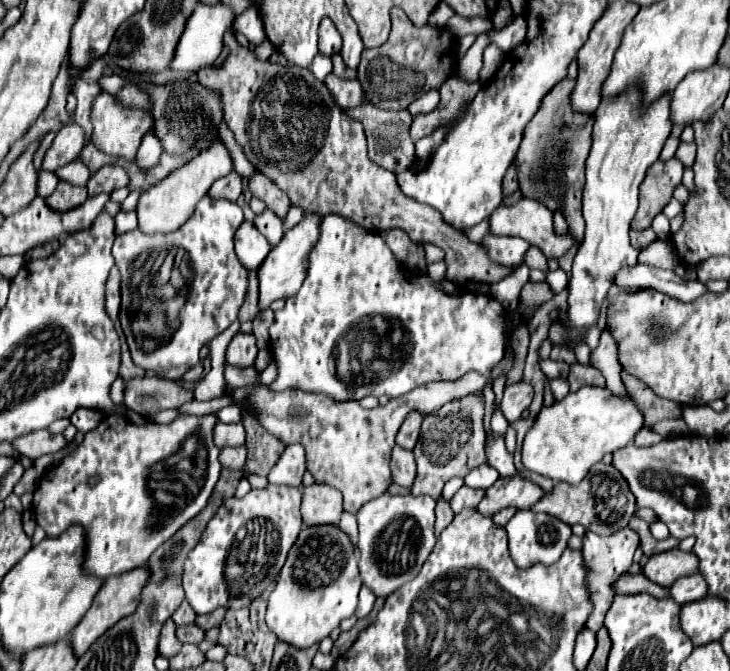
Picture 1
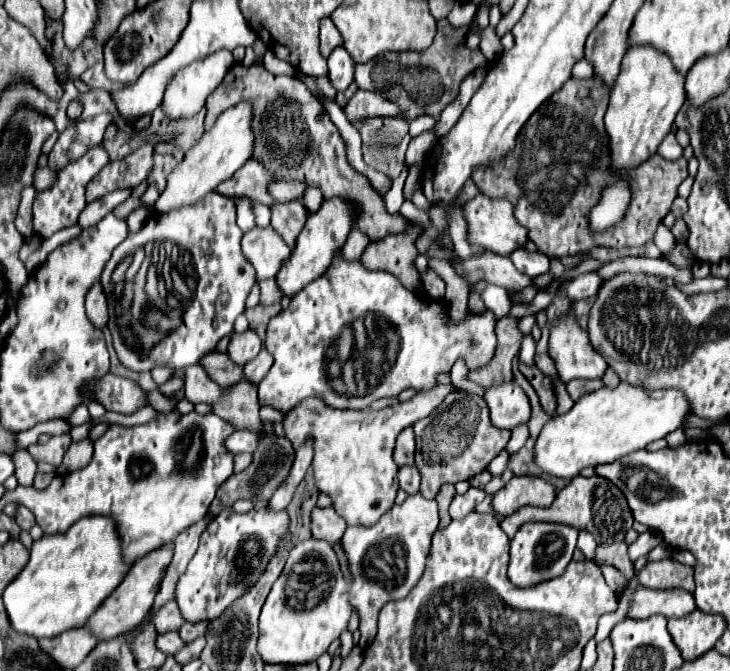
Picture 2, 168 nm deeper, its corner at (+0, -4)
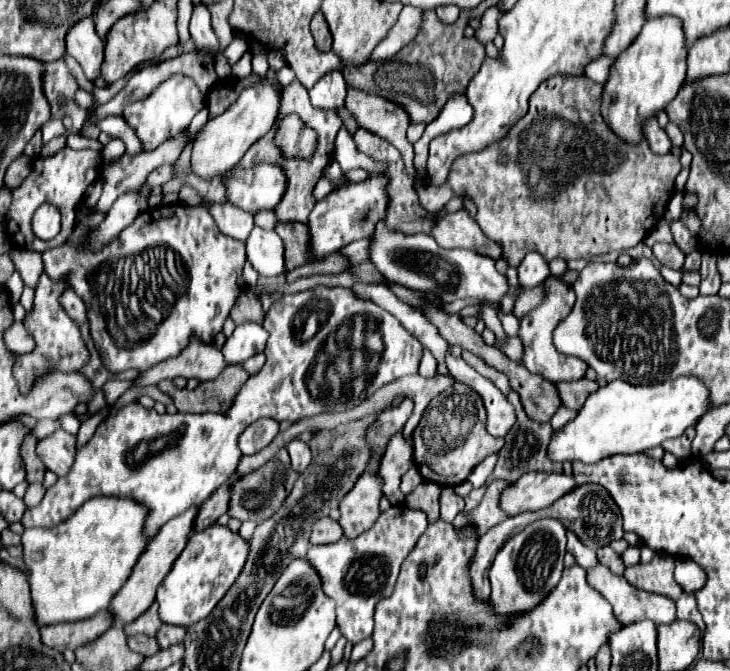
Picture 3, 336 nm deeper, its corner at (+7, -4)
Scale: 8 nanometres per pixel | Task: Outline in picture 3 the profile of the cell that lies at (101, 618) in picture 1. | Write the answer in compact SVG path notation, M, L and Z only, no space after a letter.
M188 508L188 512L176 516L168 524L164 524L164 528L160 528L160 532L150 540L146 552L136 562L136 566L132 570L132 576L120 588L120 592L112 598L110 608L108 608L116 618L122 618L124 624L128 624L130 620L136 620L140 614L144 614L152 606L160 582L166 578L166 574L170 572L174 560L180 556L180 552L188 544L188 538L190 538L190 532L192 532L192 520L194 518L196 518L196 508Z

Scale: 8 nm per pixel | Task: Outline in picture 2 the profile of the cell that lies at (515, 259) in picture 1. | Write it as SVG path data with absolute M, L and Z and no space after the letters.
M517 248L515 252L511 252L511 262L517 266L519 272L523 272L529 278L545 274L549 270L549 258L547 256L543 256L539 252L529 252L525 248Z

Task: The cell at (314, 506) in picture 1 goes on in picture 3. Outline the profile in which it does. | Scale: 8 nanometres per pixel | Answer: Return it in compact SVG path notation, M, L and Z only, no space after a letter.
M320 518L312 528L310 544L332 544L332 542L336 542L340 538L342 538L340 524L334 522L332 518Z

